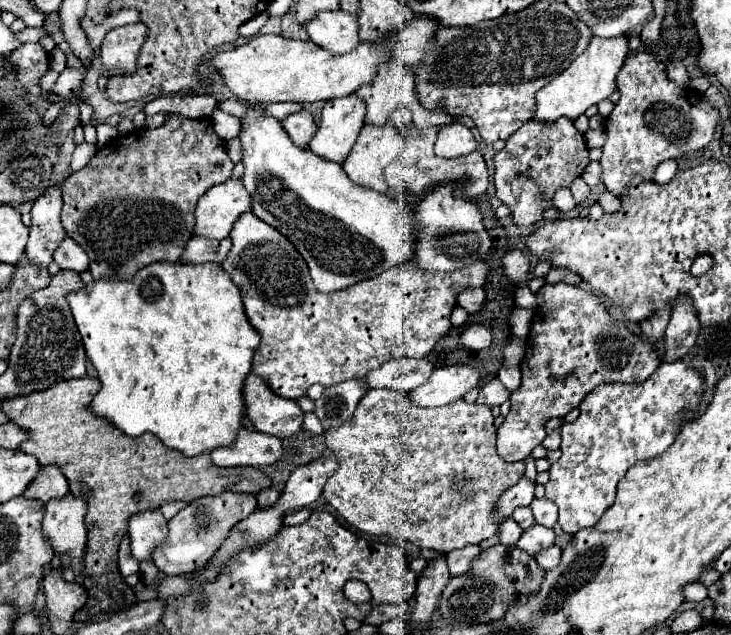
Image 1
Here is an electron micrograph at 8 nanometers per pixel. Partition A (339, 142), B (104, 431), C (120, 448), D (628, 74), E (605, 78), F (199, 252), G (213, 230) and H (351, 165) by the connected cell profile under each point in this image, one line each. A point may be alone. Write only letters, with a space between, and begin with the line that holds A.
A
B C
D
E
F
G
H

